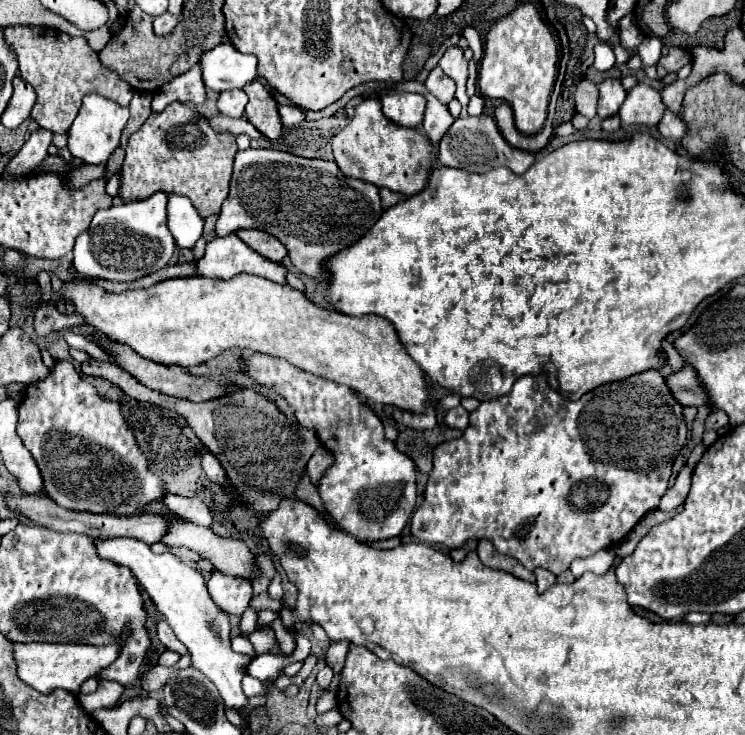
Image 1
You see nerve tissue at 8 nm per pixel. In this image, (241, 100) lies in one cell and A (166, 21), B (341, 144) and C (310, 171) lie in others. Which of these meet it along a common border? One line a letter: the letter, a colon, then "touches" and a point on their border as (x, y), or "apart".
A: apart
B: apart
C: apart

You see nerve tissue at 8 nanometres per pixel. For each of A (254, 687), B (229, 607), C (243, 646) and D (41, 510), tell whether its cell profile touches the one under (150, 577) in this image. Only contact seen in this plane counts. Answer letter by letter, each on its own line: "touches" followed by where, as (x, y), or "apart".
A: touches (241, 687)
B: touches (213, 601)
C: touches (238, 652)
D: touches (124, 536)

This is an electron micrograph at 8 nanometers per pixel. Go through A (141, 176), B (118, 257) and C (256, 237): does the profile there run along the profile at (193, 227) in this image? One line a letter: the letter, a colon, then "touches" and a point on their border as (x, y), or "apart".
A: touches (190, 200)
B: touches (167, 224)
C: apart

